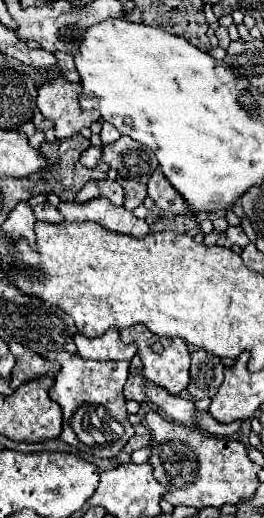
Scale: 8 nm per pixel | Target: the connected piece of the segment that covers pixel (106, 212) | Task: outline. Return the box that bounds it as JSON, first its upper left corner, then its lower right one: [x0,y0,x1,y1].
[57,198,149,238]

